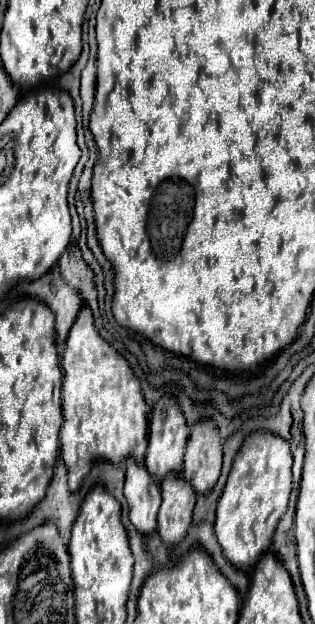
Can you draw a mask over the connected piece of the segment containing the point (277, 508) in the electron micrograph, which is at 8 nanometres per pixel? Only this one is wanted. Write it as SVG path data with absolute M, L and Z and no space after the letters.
M250 432L238 450L228 474L224 492L218 500L214 530L224 556L244 572L250 572L258 558L270 548L278 520L288 508L292 490L292 454L290 444L270 432Z

